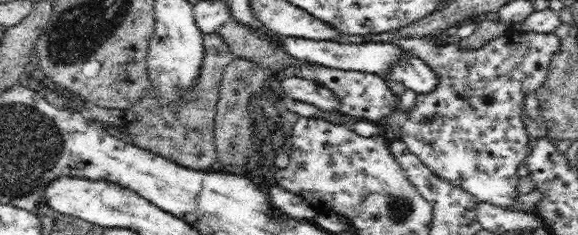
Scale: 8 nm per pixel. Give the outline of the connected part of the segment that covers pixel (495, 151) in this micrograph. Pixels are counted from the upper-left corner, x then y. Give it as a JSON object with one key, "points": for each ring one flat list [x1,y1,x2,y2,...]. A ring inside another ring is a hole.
{"points":[[515,28,505,35,492,38,477,50,483,50,489,66,479,66,475,60,473,47,457,45,457,39,450,44,441,44,436,38,393,38,391,43,409,54,419,57,438,75,439,85,435,91,428,94,417,94,416,105,410,112,396,108,378,125,384,126,388,138,399,140,407,145,419,160,443,180,459,186,479,203,487,202,494,206,501,206,513,210,519,202,517,192,517,168,521,162,526,162,530,151,529,136,523,122,524,100,529,94,537,96,550,74,550,63,555,52,559,50,561,40,555,33,521,32]]}

